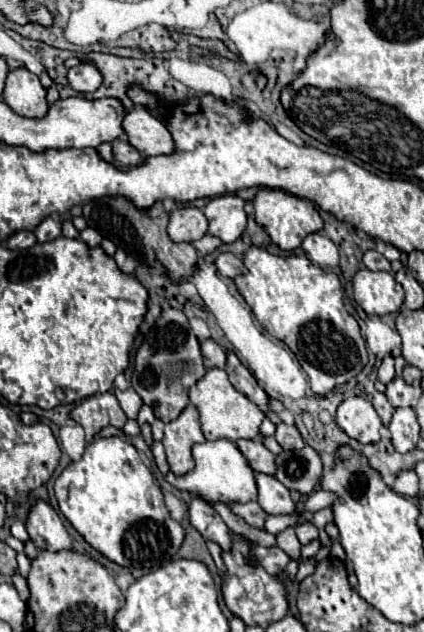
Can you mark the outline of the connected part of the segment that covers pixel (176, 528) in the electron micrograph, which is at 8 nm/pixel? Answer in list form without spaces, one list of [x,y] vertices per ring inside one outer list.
[[[121,437],[93,439],[93,443],[87,445],[83,457],[79,461],[71,461],[65,467],[65,471],[55,479],[55,497],[61,513],[69,519],[75,531],[83,535],[83,539],[95,551],[99,551],[103,557],[107,557],[109,561],[121,567],[133,567],[145,571],[157,569],[169,563],[183,543],[185,531],[175,519],[171,519],[163,503],[163,493],[155,485],[149,467],[141,461],[139,451]]]

